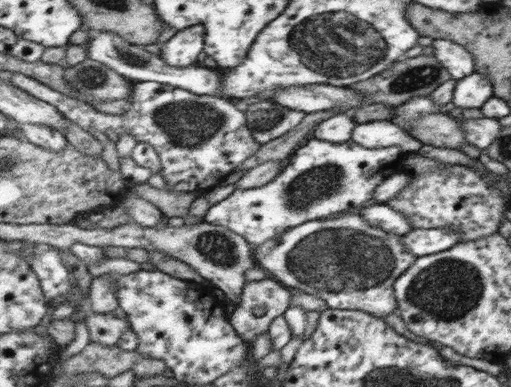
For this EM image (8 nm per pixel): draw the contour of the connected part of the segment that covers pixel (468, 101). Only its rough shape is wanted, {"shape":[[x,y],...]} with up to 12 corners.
{"shape":[[479,73],[456,80],[456,110],[482,107],[493,96]]}

